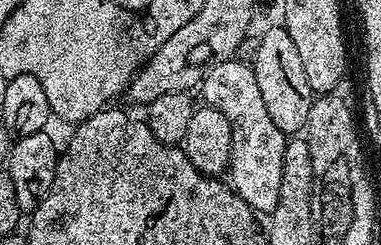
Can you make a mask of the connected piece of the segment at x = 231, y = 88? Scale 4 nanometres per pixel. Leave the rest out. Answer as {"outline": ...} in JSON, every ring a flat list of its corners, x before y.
{"outline":[[234,58,212,64,201,83,202,103,221,110,229,118,233,130,229,183,236,194,257,214,270,214,277,210,277,198,281,194,281,170,285,166,285,146,288,133,277,130,269,109,257,87,257,74,250,64]]}

